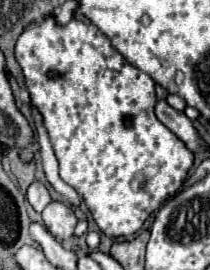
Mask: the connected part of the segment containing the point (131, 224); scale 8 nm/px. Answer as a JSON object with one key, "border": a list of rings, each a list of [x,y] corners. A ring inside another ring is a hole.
{"border":[[[46,16],[30,24],[16,42],[16,60],[22,66],[32,104],[44,116],[60,164],[60,178],[84,198],[104,234],[112,238],[136,234],[146,218],[182,186],[194,162],[194,154],[186,144],[154,116],[154,80],[114,50],[94,24],[82,20],[56,26],[54,18]],[[124,116],[132,116],[130,126],[124,126]]]}

